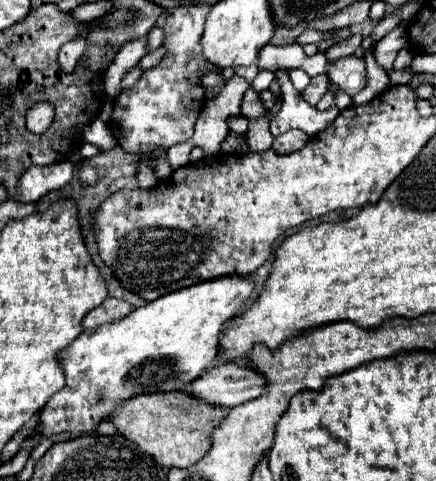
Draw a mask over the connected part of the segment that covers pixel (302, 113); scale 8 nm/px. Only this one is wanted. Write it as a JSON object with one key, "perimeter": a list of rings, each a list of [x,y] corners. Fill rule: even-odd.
{"perimeter":[[[284,70],[276,72],[276,80],[280,84],[284,102],[282,102],[280,112],[270,120],[272,136],[280,136],[280,134],[294,130],[294,128],[306,132],[308,136],[315,136],[336,119],[342,108],[348,108],[352,104],[352,98],[348,98],[344,92],[342,94],[338,92],[336,106],[320,111],[298,98],[298,92],[294,90],[294,86],[292,86],[290,78],[284,74]]]}

